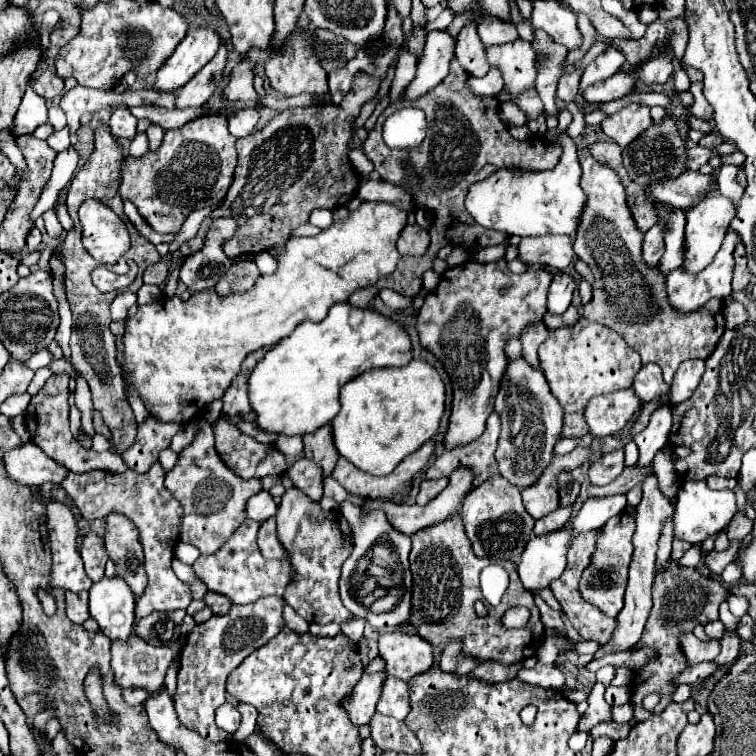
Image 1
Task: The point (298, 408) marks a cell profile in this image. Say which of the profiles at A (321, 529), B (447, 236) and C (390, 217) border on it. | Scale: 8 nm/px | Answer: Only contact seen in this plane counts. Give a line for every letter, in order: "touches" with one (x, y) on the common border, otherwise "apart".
A: apart
B: touches (360, 307)
C: touches (309, 319)

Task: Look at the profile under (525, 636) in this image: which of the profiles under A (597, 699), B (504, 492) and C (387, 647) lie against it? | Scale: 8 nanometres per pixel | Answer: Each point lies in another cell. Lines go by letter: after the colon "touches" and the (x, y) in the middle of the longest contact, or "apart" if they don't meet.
A: apart
B: touches (471, 542)
C: touches (422, 637)

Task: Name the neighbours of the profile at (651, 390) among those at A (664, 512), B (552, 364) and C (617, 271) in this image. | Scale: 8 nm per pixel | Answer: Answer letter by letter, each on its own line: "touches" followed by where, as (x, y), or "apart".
A: apart
B: touches (635, 375)
C: touches (661, 370)

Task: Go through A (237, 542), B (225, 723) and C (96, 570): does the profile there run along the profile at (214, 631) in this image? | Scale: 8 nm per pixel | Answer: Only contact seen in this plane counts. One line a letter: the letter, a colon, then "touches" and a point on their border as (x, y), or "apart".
A: touches (257, 600)
B: touches (217, 724)
C: apart

